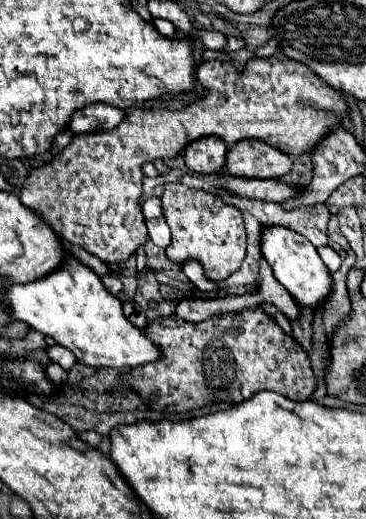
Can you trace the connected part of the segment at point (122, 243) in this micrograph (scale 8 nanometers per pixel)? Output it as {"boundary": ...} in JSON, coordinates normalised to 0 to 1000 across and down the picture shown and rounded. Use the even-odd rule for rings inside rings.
{"boundary":[[[770,100],[749,104],[738,112],[694,112],[667,127],[667,139],[639,139],[639,127],[628,119],[607,116],[568,116],[541,127],[541,158],[557,166],[557,189],[536,193],[530,200],[464,216],[443,208],[410,208],[410,212],[355,212],[344,216],[333,239],[295,254],[235,254],[235,258],[202,258],[197,274],[158,297],[142,301],[137,312],[120,320],[93,324],[77,343],[66,347],[55,385],[77,401],[98,405],[126,420],[142,439],[180,459],[186,466],[224,474],[246,489],[268,493],[279,505],[344,505],[372,478],[393,474],[404,447],[383,401],[383,378],[388,378],[388,316],[404,308],[464,308],[481,297],[492,297],[519,274],[552,266],[552,262],[596,262],[623,281],[656,274],[656,270],[716,270],[787,301],[820,301],[858,285],[858,274],[869,266],[891,262],[913,243],[929,243],[934,224],[945,220],[940,189],[885,162],[836,123],[820,123],[809,116],[781,112]]]}

